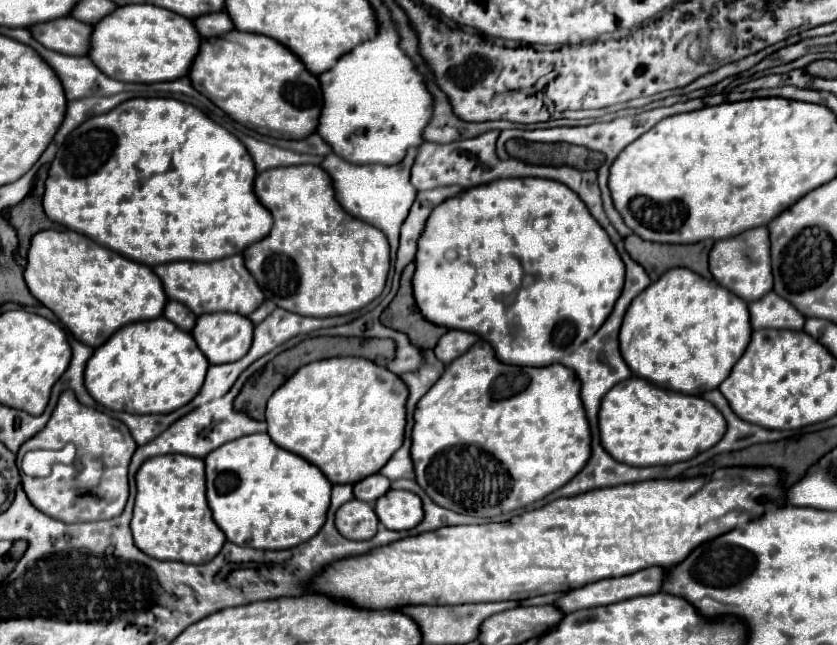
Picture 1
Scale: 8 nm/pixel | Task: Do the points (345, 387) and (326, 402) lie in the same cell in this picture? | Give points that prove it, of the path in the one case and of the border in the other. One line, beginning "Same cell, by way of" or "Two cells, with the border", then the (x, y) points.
Same cell, by way of (328, 404)

